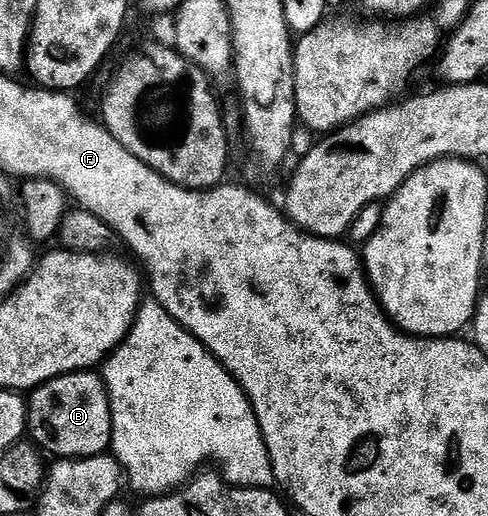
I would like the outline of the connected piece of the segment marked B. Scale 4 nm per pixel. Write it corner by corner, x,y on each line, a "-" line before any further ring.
82,370
48,380
28,397
27,428
31,436
33,432
32,443
46,453
54,452
57,458
88,458
108,453
113,443
113,415
104,379
96,371

